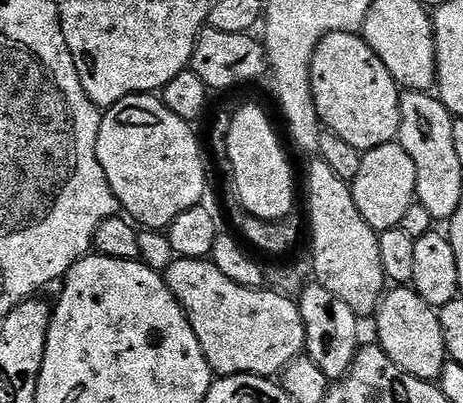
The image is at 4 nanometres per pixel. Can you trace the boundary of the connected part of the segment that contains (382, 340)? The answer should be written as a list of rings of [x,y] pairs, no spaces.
[[[394,288],[378,304],[377,345],[404,372],[425,382],[434,382],[441,376],[447,362],[444,332],[440,328],[438,310],[429,306],[413,288]]]

